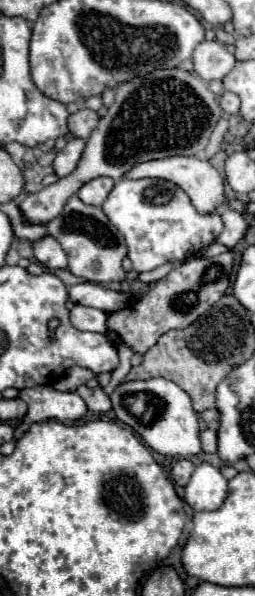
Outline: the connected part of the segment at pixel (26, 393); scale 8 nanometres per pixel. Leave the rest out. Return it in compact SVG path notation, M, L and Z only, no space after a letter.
M36 385L22 389L18 395L28 405L28 413L22 421L22 429L34 421L76 421L88 411L84 401L74 391L56 391L50 385Z

